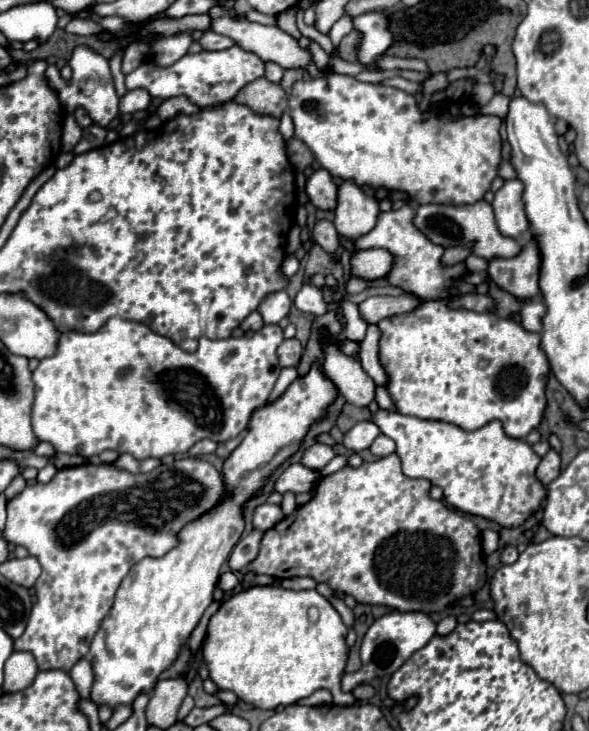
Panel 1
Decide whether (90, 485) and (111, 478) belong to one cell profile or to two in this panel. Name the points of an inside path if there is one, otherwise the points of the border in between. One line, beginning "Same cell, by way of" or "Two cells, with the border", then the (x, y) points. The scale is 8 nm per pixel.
Same cell, by way of (101, 487)

